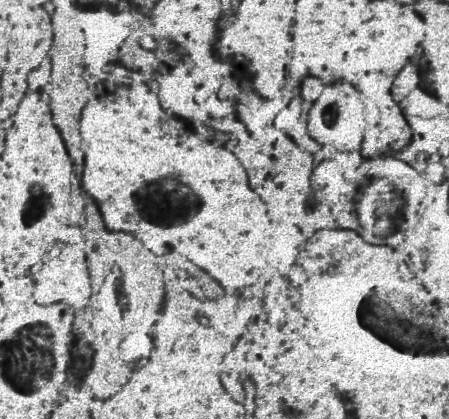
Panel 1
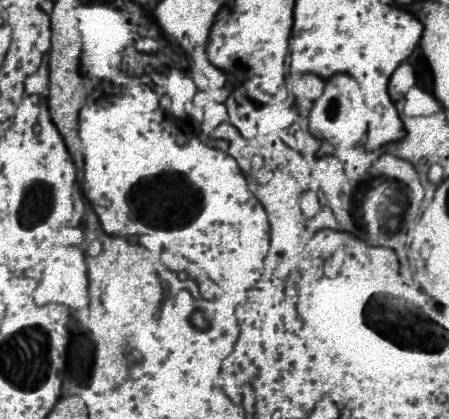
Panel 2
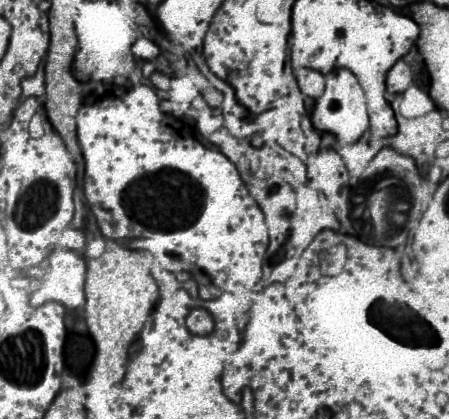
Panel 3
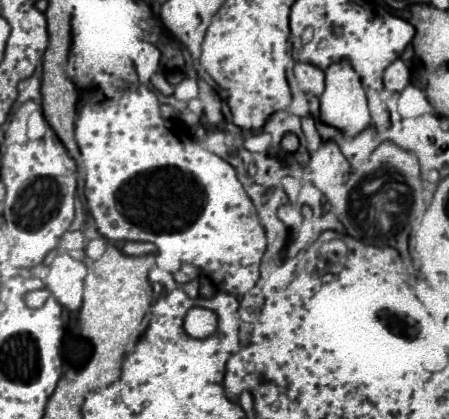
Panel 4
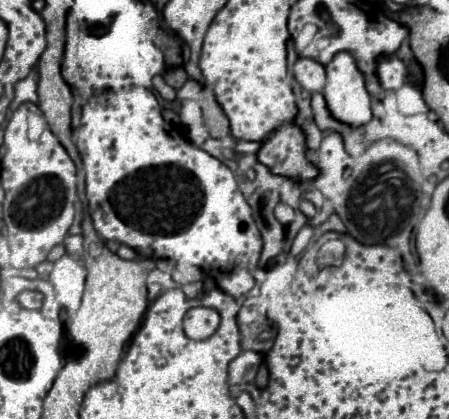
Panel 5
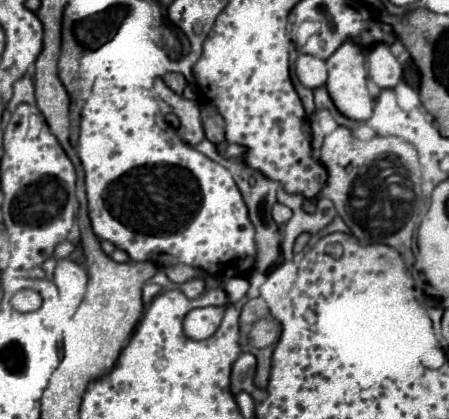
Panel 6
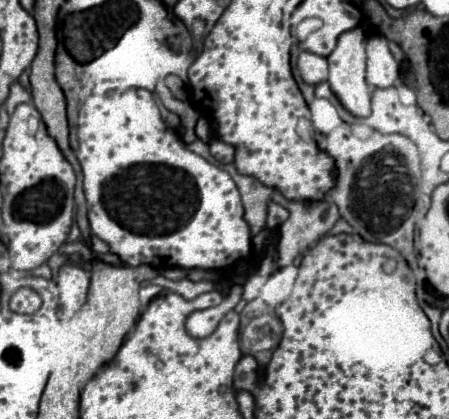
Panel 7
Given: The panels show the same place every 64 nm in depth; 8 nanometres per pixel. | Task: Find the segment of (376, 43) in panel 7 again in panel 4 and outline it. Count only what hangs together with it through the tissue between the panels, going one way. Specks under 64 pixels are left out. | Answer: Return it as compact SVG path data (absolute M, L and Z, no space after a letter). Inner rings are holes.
M402 60L392 62L384 72L384 88L390 92L400 92L410 84L410 70Z

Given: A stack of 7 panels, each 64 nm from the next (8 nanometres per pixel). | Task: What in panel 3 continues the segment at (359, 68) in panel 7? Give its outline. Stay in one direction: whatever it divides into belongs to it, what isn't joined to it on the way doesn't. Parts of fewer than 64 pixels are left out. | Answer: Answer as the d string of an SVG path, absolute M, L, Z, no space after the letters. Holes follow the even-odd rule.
M340 68L340 70L326 74L326 90L316 100L316 106L314 106L310 118L312 118L312 126L318 132L334 134L336 140L342 144L358 142L364 136L364 132L368 130L368 112L366 112L364 92L362 92L356 76L350 70Z

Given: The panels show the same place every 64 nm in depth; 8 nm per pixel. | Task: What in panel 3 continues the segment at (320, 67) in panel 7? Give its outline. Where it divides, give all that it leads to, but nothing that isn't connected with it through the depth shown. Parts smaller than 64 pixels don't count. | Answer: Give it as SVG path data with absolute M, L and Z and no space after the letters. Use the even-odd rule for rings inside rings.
M302 68L296 72L296 82L298 82L298 88L304 96L310 96L310 98L320 98L322 92L324 92L324 76L316 70L308 70L308 68Z

